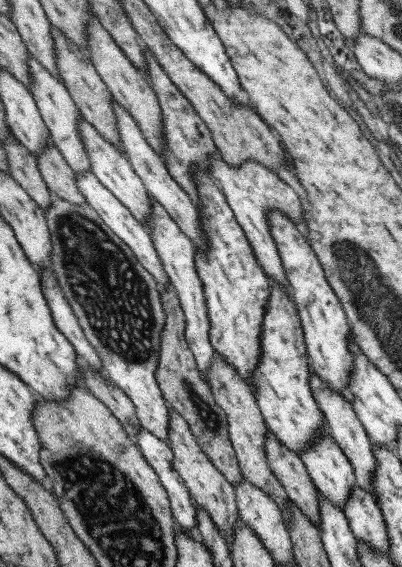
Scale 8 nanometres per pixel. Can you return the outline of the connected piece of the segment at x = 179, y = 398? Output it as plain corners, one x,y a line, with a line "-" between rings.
170,285
164,290
159,290
159,294
165,312
165,323
161,332
160,358
156,370
157,383
164,400
184,417
200,448
235,488
242,480
242,474
234,447
229,439
226,413
216,404
211,388
198,372
197,362
185,339
185,318
176,290

